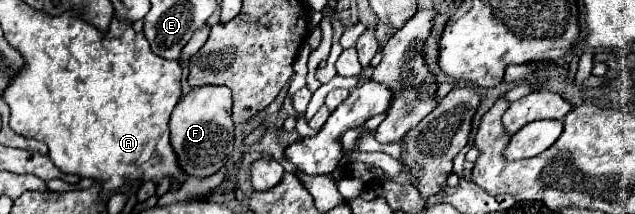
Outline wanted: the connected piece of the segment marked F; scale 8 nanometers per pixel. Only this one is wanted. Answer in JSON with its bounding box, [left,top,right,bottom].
[171,86,233,176]

